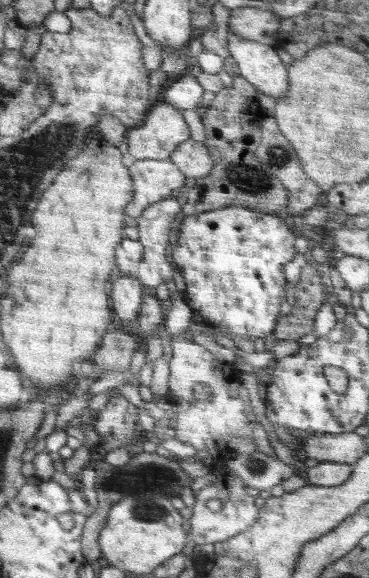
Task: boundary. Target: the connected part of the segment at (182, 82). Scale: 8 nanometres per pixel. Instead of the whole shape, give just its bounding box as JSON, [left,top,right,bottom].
[164,71,206,111]

